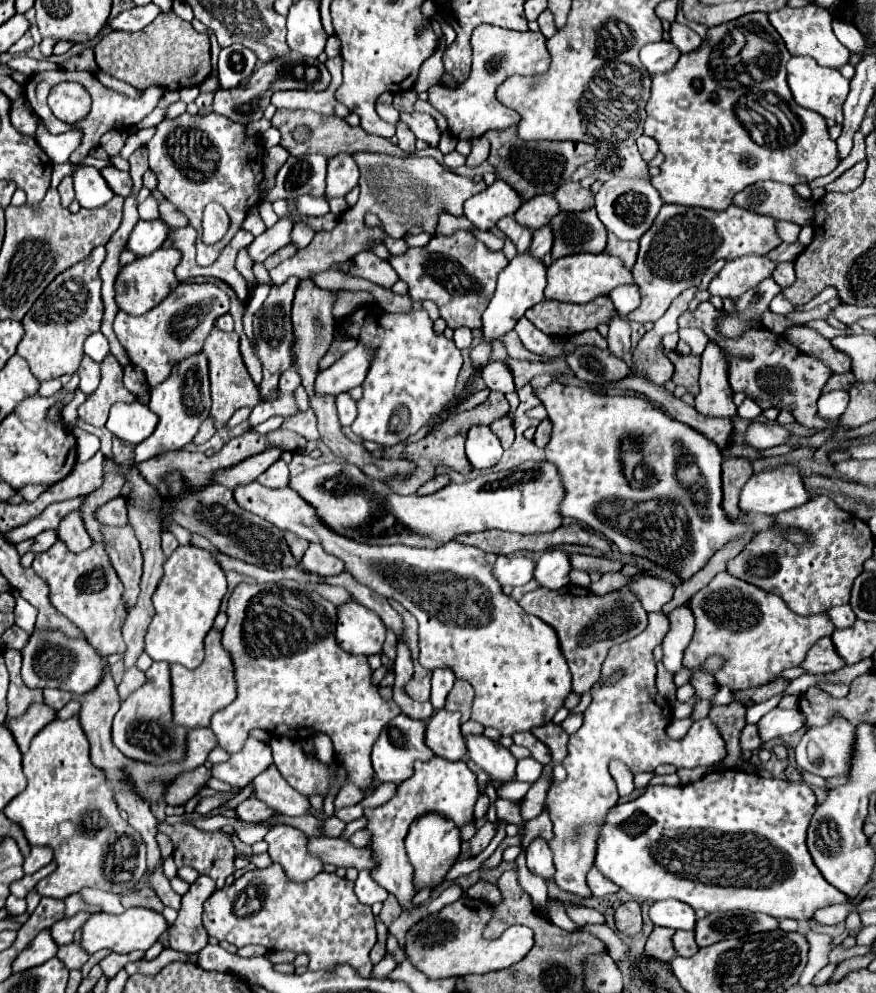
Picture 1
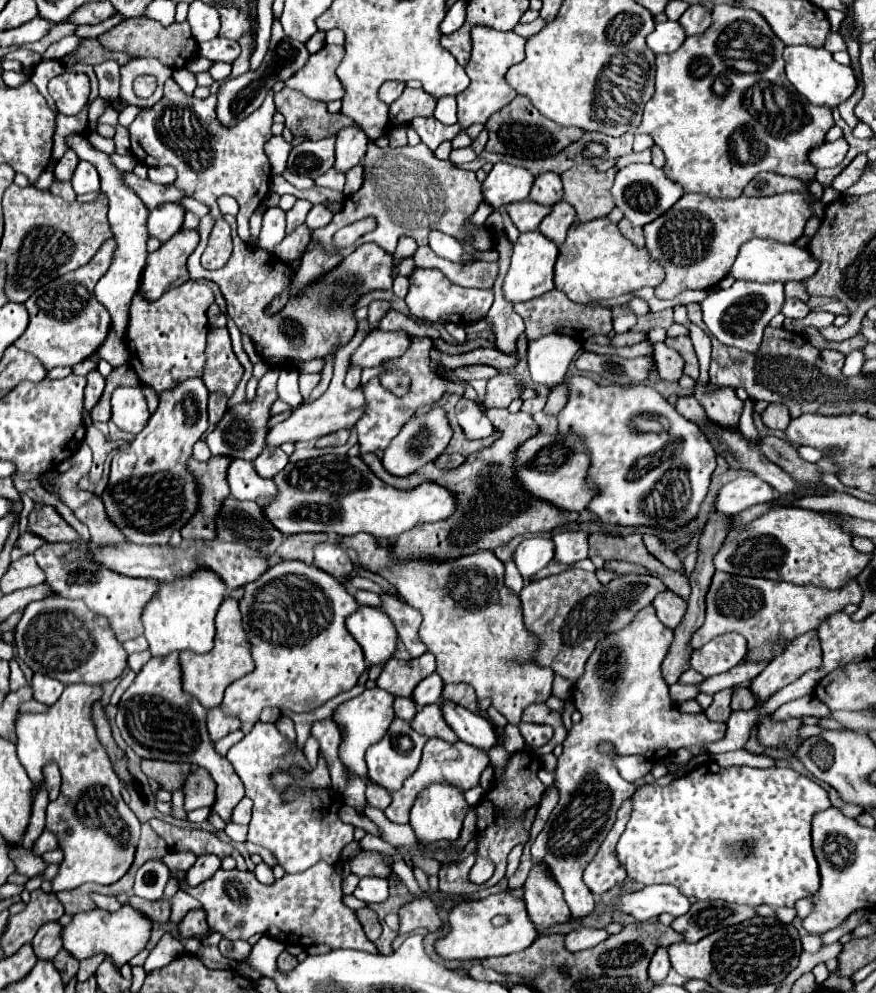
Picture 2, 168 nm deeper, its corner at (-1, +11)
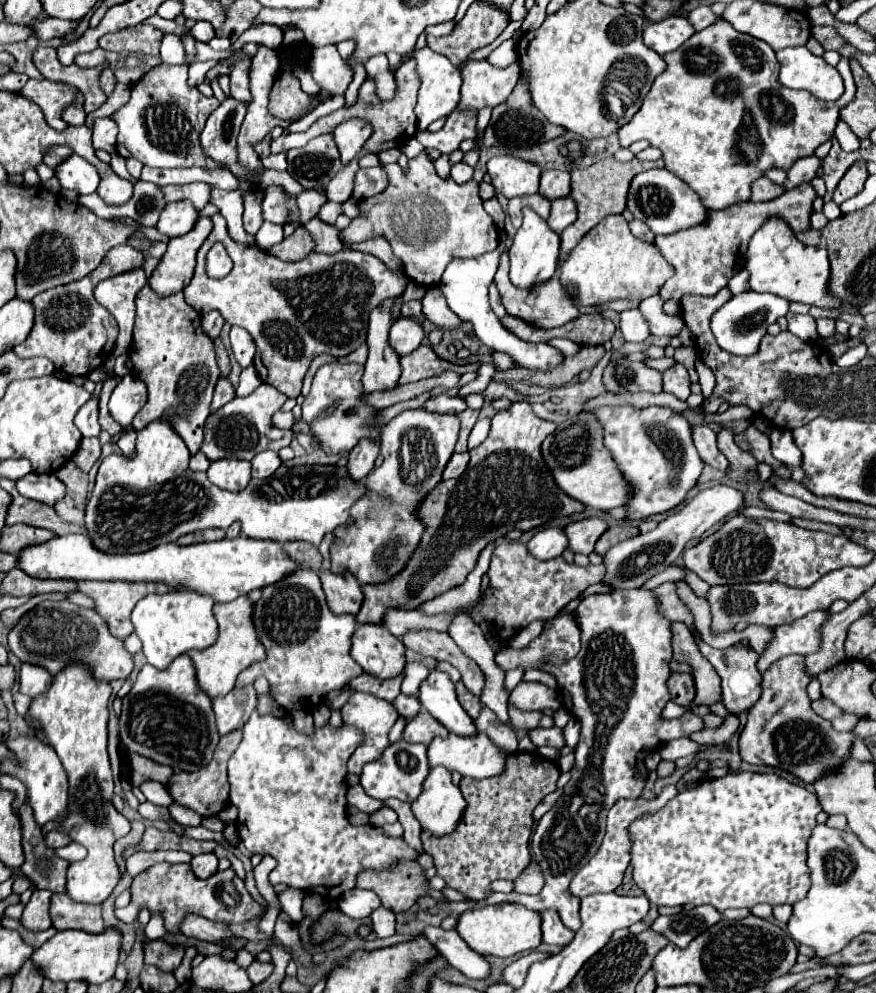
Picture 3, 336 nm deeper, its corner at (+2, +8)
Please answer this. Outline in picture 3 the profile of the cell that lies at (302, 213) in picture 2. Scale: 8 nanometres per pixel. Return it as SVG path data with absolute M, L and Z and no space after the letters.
M302 192L296 198L298 210L300 210L300 224L306 224L308 218L314 218L324 202L326 202L326 196L324 194L318 194L318 192Z

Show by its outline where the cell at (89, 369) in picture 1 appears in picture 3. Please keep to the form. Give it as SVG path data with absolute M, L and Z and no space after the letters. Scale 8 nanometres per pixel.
M94 394L78 410L78 414L76 414L76 426L82 432L82 436L98 436L100 434L100 424L98 424L98 398Z

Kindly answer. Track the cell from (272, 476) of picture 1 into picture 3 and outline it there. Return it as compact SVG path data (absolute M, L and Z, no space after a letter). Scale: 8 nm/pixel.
M260 452L252 458L252 478L268 478L282 464L276 452Z

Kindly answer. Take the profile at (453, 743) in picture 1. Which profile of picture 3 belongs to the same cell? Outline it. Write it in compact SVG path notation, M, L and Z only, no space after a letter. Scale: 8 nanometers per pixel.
M420 710L420 714L416 714L404 728L404 740L406 742L420 742L420 744L428 744L434 736L448 736L448 730L434 720L428 710Z

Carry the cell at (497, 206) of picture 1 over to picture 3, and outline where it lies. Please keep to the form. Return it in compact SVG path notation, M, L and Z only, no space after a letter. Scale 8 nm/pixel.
M496 156L488 162L488 174L496 194L504 194L510 200L516 196L536 194L542 170L536 164L520 158Z

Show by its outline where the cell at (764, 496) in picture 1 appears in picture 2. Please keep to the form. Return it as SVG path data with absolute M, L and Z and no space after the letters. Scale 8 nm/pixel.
M743 475L719 489L713 509L721 515L737 515L751 505L767 503L773 497L773 489L765 481L755 475Z

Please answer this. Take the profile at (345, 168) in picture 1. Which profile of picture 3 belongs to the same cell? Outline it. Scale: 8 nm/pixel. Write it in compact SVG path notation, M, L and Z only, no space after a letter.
M348 120L336 126L334 140L342 156L342 164L346 166L350 160L356 158L356 154L362 150L364 142L370 138L372 128L364 120Z

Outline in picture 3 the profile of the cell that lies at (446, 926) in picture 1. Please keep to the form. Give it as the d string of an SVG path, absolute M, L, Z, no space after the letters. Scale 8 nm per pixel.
M496 904L484 906L480 910L468 910L460 914L456 932L460 938L478 954L482 956L514 956L524 950L532 950L542 942L540 932L540 914L532 912L520 904Z

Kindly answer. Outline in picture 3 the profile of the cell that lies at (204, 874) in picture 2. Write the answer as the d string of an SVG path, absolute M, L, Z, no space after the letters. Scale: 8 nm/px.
M200 854L192 858L190 866L196 878L208 878L218 870L218 858L216 854Z

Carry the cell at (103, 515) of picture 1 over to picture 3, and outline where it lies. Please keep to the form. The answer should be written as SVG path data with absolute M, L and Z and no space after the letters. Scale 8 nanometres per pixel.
M30 472L24 478L20 478L16 482L16 488L22 496L44 502L44 504L56 504L58 500L64 498L66 494L66 486L64 482L60 482L54 474L36 474Z

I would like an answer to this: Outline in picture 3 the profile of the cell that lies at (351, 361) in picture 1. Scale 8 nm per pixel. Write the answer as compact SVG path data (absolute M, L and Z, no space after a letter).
M398 318L390 328L390 346L398 356L406 356L414 352L424 338L420 322L412 318Z

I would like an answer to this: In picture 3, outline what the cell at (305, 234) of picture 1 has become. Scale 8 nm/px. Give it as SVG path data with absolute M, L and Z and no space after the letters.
M326 202L326 204L320 208L318 218L320 218L322 222L326 222L326 224L334 224L336 218L338 218L338 214L342 214L340 204L336 204L336 202Z

